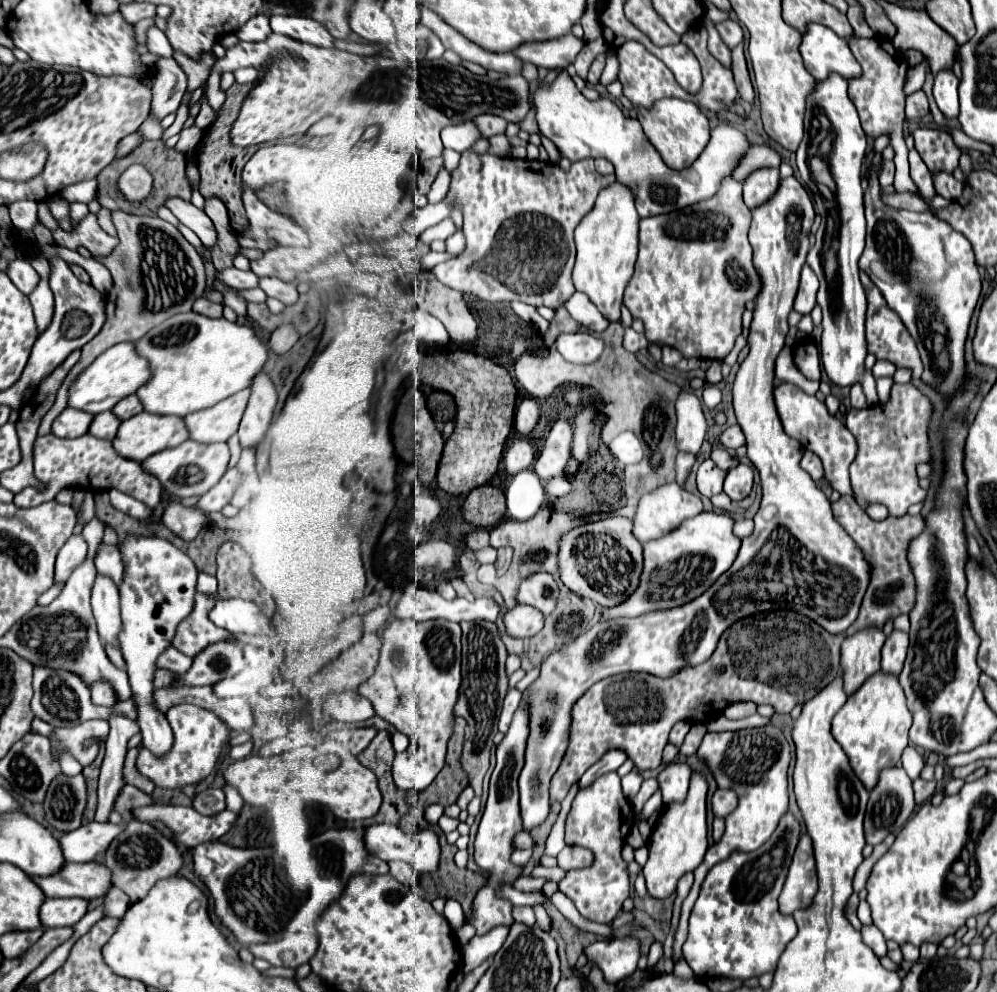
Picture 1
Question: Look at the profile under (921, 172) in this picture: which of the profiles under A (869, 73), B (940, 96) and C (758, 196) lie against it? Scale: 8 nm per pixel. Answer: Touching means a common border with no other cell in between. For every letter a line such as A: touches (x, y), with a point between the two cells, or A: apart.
A: touches (910, 174)
B: apart
C: apart

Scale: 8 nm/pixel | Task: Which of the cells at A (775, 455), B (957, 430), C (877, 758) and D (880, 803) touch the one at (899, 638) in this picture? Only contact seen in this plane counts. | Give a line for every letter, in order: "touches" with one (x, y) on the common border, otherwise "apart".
A: apart
B: touches (906, 655)
C: touches (889, 673)
D: apart

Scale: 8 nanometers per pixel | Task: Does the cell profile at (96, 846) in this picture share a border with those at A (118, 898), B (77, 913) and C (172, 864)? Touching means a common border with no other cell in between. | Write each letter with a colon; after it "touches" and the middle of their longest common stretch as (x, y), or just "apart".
A: apart
B: apart
C: touches (114, 839)

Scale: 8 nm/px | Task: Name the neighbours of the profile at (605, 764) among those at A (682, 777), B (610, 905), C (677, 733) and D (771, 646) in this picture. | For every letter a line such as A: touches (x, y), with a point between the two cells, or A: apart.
A: apart
B: touches (594, 780)
C: apart
D: touches (601, 757)

